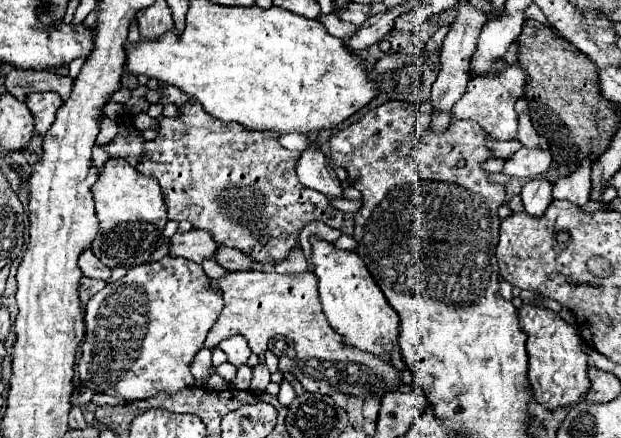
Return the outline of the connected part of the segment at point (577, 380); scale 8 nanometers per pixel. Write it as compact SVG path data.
M524 304L518 310L520 316L520 326L522 330L528 334L526 340L526 352L528 352L528 382L534 390L534 398L538 404L542 404L548 410L554 410L556 406L564 406L564 404L574 404L578 402L584 392L590 388L590 380L588 380L588 354L580 350L582 344L582 336L578 336L578 328L566 324L558 312L548 310L544 306L536 306L536 304Z

